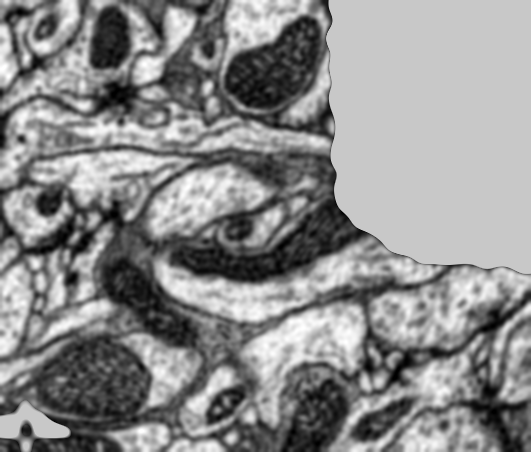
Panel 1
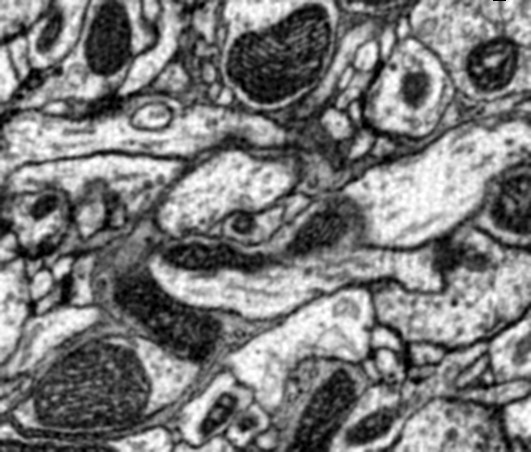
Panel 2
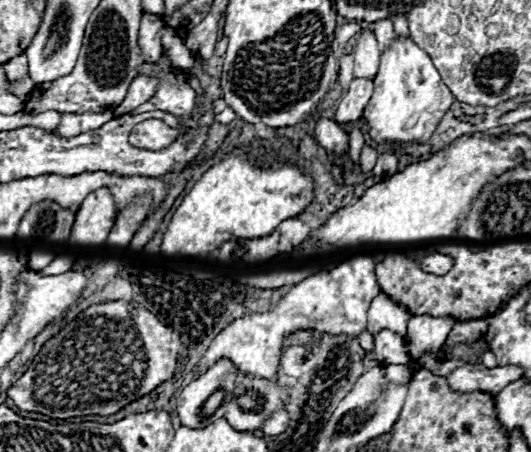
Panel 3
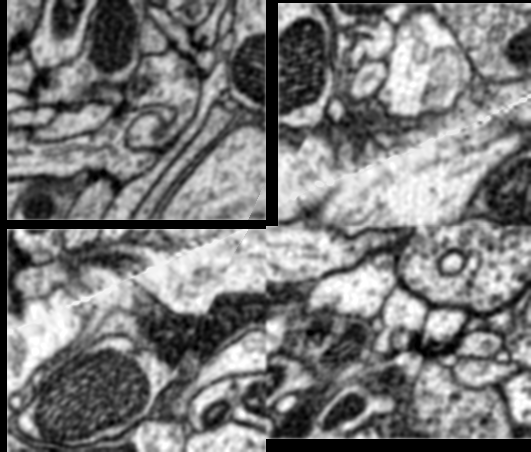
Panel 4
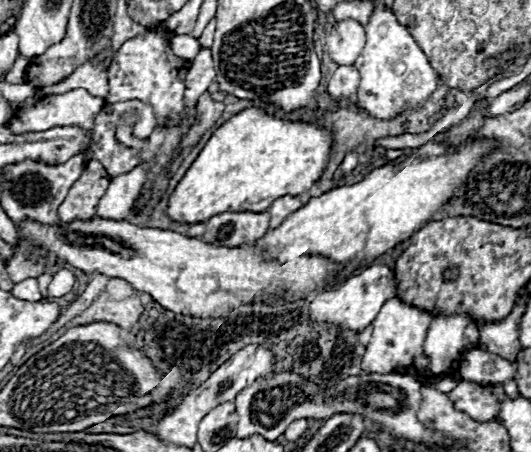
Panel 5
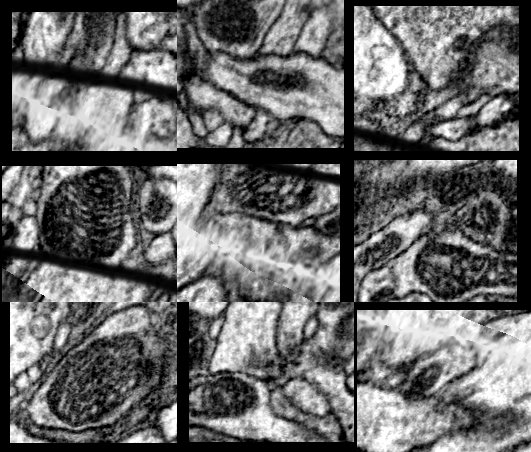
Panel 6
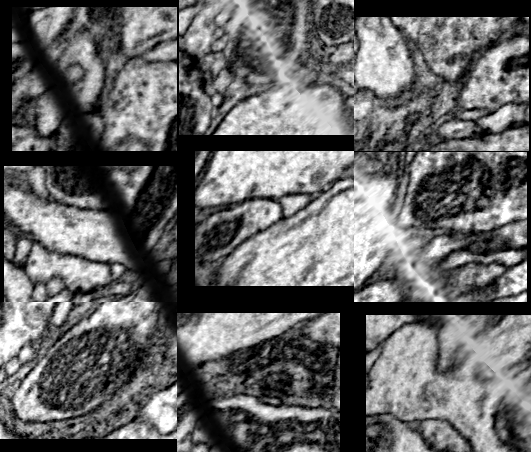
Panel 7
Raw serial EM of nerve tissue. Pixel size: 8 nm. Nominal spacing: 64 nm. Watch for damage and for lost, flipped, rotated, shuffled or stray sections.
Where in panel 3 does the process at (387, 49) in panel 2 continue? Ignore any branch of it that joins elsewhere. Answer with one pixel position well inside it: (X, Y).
(385, 34)

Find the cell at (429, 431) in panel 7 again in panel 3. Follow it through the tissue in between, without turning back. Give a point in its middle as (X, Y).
(475, 377)

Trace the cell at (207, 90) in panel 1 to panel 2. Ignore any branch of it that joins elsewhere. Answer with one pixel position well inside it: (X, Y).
(210, 76)

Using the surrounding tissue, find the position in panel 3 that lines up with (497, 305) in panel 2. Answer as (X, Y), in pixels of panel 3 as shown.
(498, 284)

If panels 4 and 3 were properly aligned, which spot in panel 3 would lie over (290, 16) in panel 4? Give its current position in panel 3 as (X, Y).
(289, 6)

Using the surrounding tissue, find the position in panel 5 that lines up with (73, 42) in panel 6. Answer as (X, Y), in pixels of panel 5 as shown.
(70, 16)

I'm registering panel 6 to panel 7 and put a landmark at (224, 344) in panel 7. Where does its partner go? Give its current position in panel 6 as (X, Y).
(441, 167)

